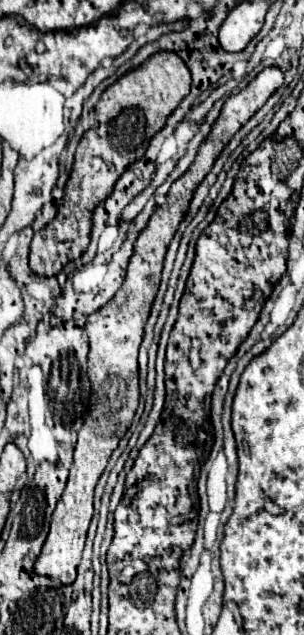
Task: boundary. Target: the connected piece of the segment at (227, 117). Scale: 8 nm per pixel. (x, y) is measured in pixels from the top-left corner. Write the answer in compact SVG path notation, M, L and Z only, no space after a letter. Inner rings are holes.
M270 66L264 68L250 84L240 90L238 94L232 94L226 98L222 112L206 136L206 140L200 144L198 154L192 162L192 166L170 186L166 194L166 204L158 206L142 234L138 234L134 242L134 254L128 262L126 278L120 286L120 290L114 294L114 298L88 316L86 320L86 334L90 340L90 354L88 354L88 378L92 384L92 396L90 396L90 410L86 414L84 426L78 432L78 442L74 448L74 464L70 468L68 484L64 488L62 498L58 500L58 506L50 520L50 532L46 536L46 542L42 546L42 554L38 554L34 562L34 572L48 578L58 578L62 584L72 584L76 578L76 566L82 558L82 548L86 540L86 530L92 520L92 502L94 502L94 486L100 478L100 474L106 468L106 462L112 454L112 450L118 446L120 438L126 434L132 416L138 408L138 346L144 336L144 326L150 316L150 306L154 302L154 296L158 292L160 284L160 272L166 248L170 240L174 238L174 232L178 224L182 222L184 214L188 212L188 204L192 200L192 194L196 186L202 182L202 178L210 172L214 160L224 150L228 140L244 126L258 108L282 86L284 74L280 68Z

